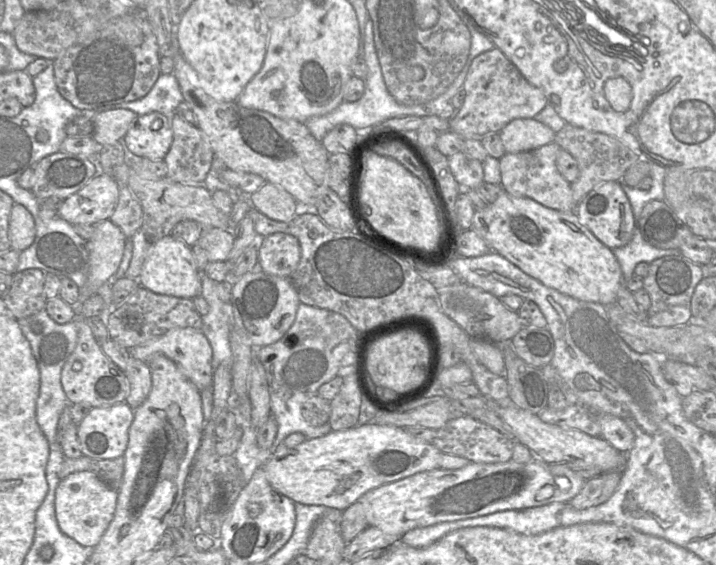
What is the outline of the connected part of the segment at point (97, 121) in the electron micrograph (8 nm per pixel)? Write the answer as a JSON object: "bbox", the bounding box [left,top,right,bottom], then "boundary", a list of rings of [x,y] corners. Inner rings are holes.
{"bbox":[92,109,137,146],"boundary":[[[126,109],[99,112],[92,119],[92,137],[103,146],[122,142],[137,117],[136,113]]]}

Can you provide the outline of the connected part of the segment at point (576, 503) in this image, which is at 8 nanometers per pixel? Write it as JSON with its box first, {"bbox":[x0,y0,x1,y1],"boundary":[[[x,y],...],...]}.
{"bbox":[569,470,621,510],"boundary":[[[616,470],[586,480],[582,490],[569,501],[569,504],[577,510],[583,510],[604,503],[616,490],[620,478],[621,470]]]}

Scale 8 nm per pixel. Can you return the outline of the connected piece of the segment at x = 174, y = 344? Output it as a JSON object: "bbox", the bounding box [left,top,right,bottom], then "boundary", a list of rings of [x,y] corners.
{"bbox":[129,327,215,391],"boundary":[[[191,327],[174,328],[161,336],[158,336],[129,350],[130,355],[133,358],[142,362],[147,362],[153,355],[164,355],[177,364],[185,376],[199,391],[207,388],[212,389],[215,371],[215,367],[213,365],[212,347],[206,336],[199,329]]]}

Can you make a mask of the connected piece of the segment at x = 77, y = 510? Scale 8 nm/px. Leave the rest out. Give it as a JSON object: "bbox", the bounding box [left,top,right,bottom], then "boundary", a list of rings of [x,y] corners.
{"bbox":[55,471,118,549],"boundary":[[[81,471],[62,479],[55,490],[55,515],[60,530],[88,549],[101,540],[116,510],[118,489],[109,486],[97,474]]]}

